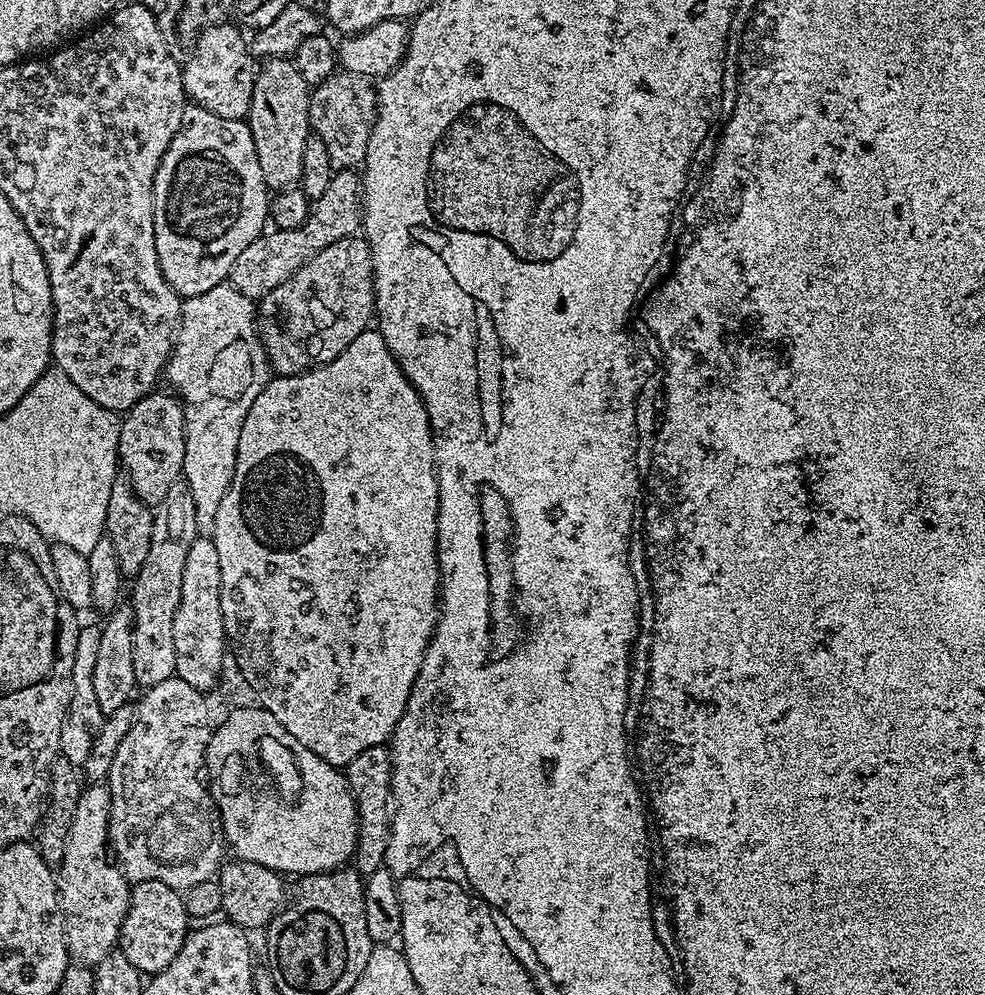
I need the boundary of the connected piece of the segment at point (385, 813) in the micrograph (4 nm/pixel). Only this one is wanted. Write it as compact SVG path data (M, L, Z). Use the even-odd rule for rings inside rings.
M385 745L370 746L370 750L362 750L358 758L354 758L346 766L348 784L352 787L352 797L356 799L356 815L358 831L356 833L356 851L354 867L361 877L366 878L380 868L385 867L388 834L392 831L392 754Z

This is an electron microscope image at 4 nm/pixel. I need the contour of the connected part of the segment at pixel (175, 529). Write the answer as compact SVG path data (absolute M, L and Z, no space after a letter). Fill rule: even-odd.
M187 484L170 486L166 498L155 505L152 513L150 554L142 562L142 570L134 578L130 603L134 614L134 678L141 689L147 690L166 682L176 674L174 662L174 614L182 598L182 574L186 554L198 538L198 518L194 518L194 494Z

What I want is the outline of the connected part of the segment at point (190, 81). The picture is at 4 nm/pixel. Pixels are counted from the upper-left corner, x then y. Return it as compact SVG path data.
M221 22L204 28L196 39L188 59L182 64L184 90L193 104L200 104L222 118L244 120L252 105L258 68L255 63L252 65L254 53L249 37L244 37L234 25L228 23Z

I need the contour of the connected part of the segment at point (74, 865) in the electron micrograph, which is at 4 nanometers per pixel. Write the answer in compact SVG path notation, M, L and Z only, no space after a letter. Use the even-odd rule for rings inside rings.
M89 783L78 798L64 857L58 869L60 909L64 912L64 937L75 963L95 966L120 943L120 927L126 918L132 889L114 862L108 842L110 790L107 783Z

